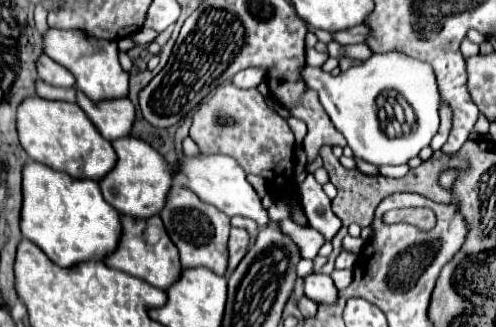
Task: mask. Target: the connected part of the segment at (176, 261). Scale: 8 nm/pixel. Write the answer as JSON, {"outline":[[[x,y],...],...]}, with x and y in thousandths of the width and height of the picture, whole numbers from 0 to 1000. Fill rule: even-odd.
{"outline":[[[246,661],[246,740],[238,746],[238,765],[214,789],[214,807],[222,820],[238,820],[262,844],[278,844],[290,862],[339,887],[347,869],[355,869],[367,844],[367,807],[359,758],[347,746],[343,722],[335,716],[335,697],[323,667],[298,667],[278,673],[262,661]]]}

